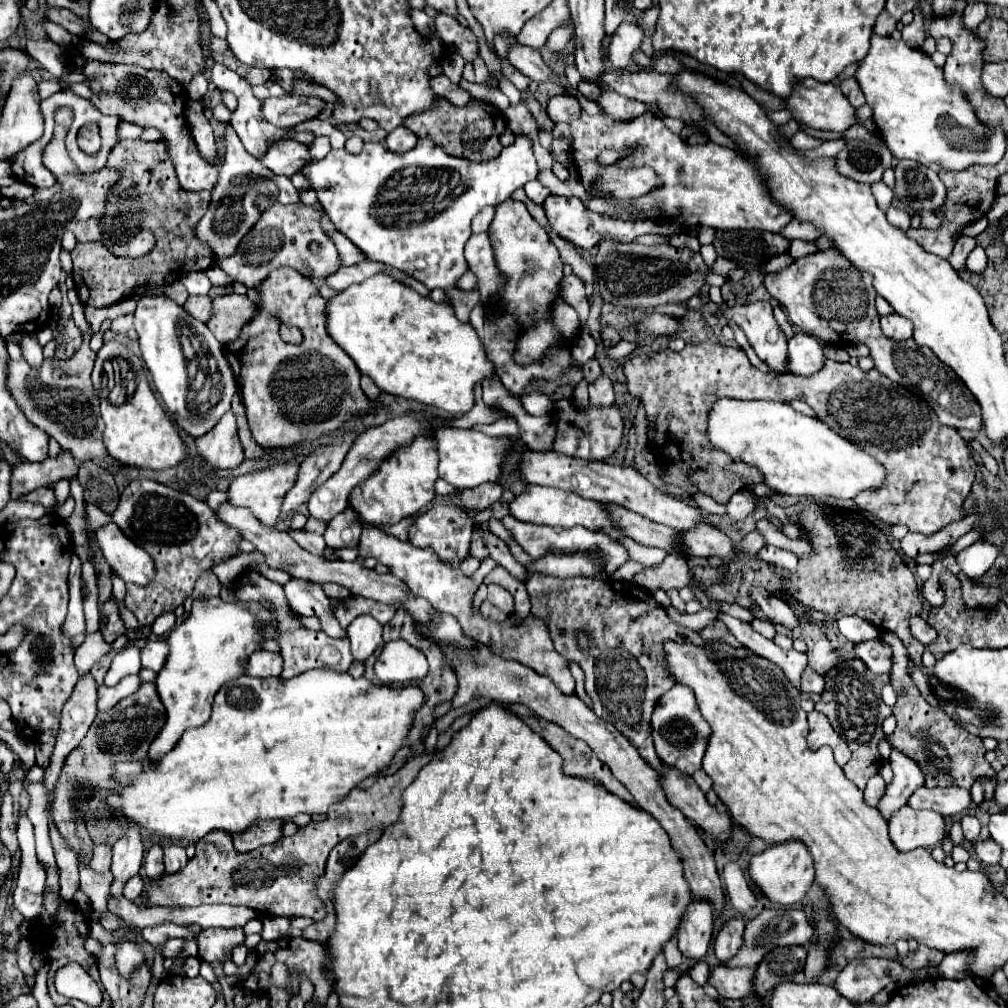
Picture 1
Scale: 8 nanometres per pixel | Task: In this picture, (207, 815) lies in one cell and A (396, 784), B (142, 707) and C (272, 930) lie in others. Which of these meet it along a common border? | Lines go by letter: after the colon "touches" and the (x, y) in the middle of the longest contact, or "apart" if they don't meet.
A: touches (342, 799)
B: touches (124, 761)
C: apart

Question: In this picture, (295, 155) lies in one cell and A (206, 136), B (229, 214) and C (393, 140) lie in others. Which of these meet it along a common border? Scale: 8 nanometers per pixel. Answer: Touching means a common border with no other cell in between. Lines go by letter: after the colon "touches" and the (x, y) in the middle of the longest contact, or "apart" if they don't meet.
A: apart
B: touches (270, 169)
C: apart

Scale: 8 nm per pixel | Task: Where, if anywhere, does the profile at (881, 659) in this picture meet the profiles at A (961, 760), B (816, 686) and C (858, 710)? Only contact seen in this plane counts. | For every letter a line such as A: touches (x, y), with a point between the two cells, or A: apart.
A: touches (890, 650)
B: apart
C: touches (870, 669)

